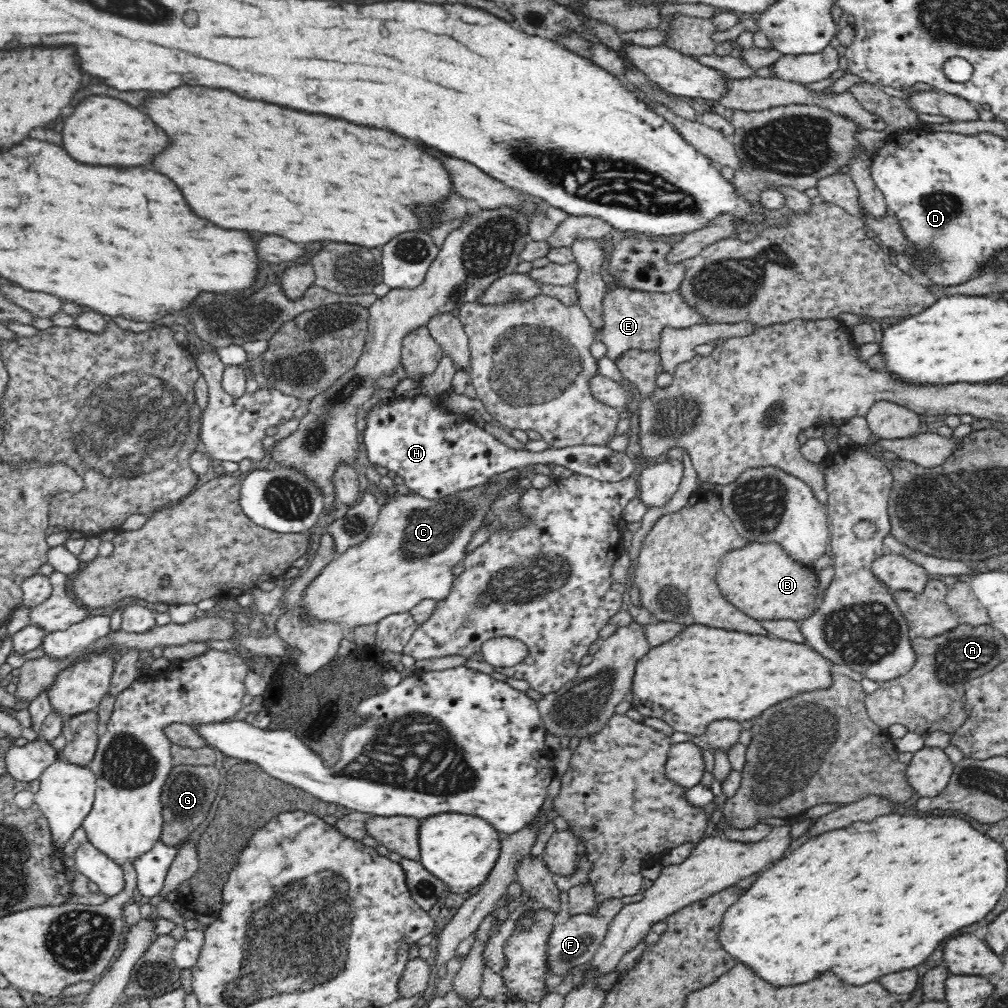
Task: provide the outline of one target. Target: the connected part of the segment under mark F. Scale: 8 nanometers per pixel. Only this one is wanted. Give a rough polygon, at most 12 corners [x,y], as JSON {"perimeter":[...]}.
{"perimeter":[[621,899],[554,925],[549,974],[564,976],[590,962]]}

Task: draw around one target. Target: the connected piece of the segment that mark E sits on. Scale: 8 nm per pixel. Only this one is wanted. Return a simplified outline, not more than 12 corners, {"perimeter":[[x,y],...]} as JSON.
{"perimeter":[[678,291],[605,293],[594,340],[616,361],[706,319]]}

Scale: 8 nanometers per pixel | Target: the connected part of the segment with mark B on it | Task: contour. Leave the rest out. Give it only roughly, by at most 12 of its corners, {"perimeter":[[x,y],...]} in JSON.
{"perimeter":[[778,543],[722,557],[715,581],[756,620],[816,610],[817,575]]}

